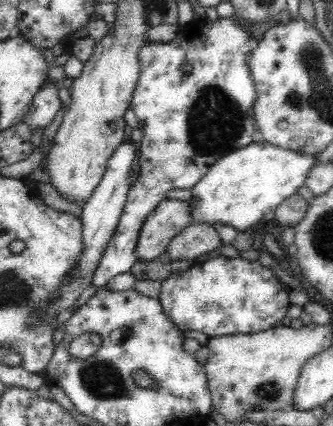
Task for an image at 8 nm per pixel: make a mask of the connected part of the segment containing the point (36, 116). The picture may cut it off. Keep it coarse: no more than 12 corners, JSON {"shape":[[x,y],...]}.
{"shape":[[46,81],[33,97],[25,122],[32,130],[51,124],[62,107],[57,83]]}

